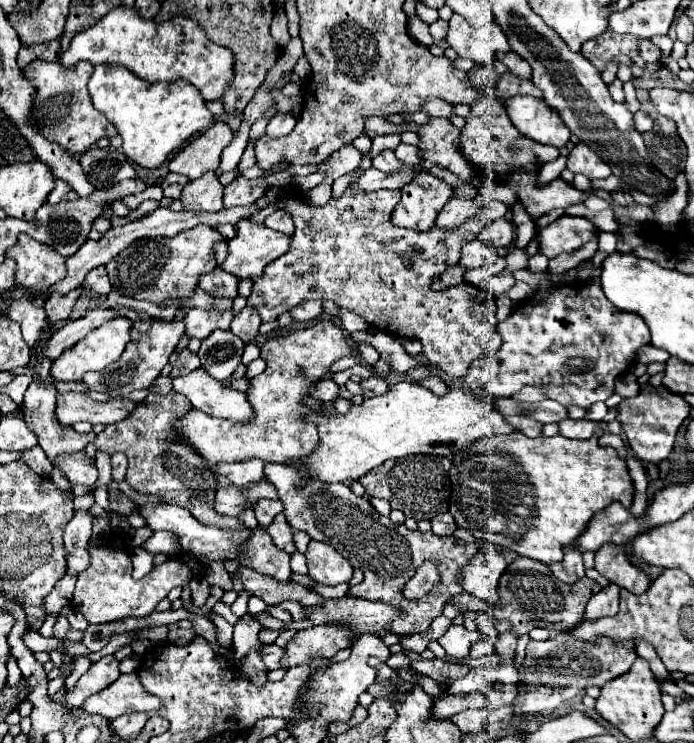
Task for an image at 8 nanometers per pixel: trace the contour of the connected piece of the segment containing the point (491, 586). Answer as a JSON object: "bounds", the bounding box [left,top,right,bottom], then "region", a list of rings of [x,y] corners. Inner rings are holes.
{"bounds":[462,549,506,603],"region":[[[482,549],[474,555],[474,561],[462,571],[462,587],[486,603],[498,601],[498,581],[506,569],[506,559],[498,549],[490,549],[490,553],[482,553]]]}

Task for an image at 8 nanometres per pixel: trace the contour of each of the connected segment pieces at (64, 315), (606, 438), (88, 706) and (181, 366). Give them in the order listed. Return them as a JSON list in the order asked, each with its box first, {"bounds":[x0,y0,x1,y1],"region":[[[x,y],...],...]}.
[{"bounds":[46,287,82,321],"region":[[[76,287],[72,289],[70,293],[66,295],[60,295],[60,293],[50,293],[50,297],[46,299],[46,313],[50,317],[50,321],[62,321],[62,319],[68,319],[70,317],[70,311],[74,307],[74,301],[80,297],[82,293],[82,287]]]},{"bounds":[598,433,626,459],"region":[[[604,433],[598,441],[600,441],[602,445],[614,447],[614,449],[616,449],[616,453],[624,459],[624,455],[626,455],[626,447],[624,447],[624,441],[620,439],[620,435],[610,435],[610,433]]]},{"bounds":[84,673,160,721],"region":[[[136,673],[120,675],[112,685],[94,693],[84,703],[86,713],[102,715],[104,719],[112,721],[124,713],[134,711],[156,711],[160,709],[158,697],[142,691],[142,683],[138,681]]]},{"bounds":[170,347,200,377],"region":[[[186,347],[186,349],[182,349],[182,351],[180,351],[180,357],[178,357],[178,361],[174,363],[170,377],[186,375],[186,373],[190,373],[190,371],[198,369],[198,367],[200,367],[200,359],[198,359],[198,353],[192,353],[192,351]]]}]

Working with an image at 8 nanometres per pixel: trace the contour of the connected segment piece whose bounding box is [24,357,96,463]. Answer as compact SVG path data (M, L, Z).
M38 357L36 359L36 365L34 365L34 371L36 371L36 377L32 379L26 395L24 395L24 407L26 407L26 419L30 421L30 427L36 431L38 435L38 445L44 449L48 461L52 463L58 455L68 455L68 453L74 453L74 451L80 451L84 449L88 443L92 443L95 440L95 433L90 431L86 435L80 435L76 433L72 427L68 429L62 429L58 425L58 421L54 421L54 397L56 397L56 387L52 383L52 377L50 377L50 365L52 361L48 357Z

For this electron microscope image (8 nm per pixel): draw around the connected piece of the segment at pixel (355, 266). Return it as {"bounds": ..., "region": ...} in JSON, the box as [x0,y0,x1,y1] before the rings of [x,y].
{"bounds":[248,189,502,377],"region":[[[350,189],[336,201],[330,199],[324,207],[308,205],[300,191],[298,197],[290,197],[290,201],[282,201],[282,207],[294,219],[294,235],[288,253],[272,261],[262,277],[254,279],[252,295],[248,297],[248,305],[252,305],[262,321],[274,321],[282,311],[298,305],[302,299],[330,299],[340,307],[346,307],[358,315],[362,315],[370,325],[396,333],[400,337],[418,339],[424,347],[424,355],[428,357],[432,367],[448,373],[450,377],[464,377],[472,361],[480,355],[494,353],[502,343],[496,331],[496,299],[492,293],[472,287],[470,283],[462,283],[458,287],[448,287],[442,291],[432,291],[430,283],[438,279],[448,265],[456,265],[460,259],[460,247],[468,239],[476,239],[484,229],[484,221],[468,219],[454,229],[432,229],[432,231],[410,231],[396,227],[392,223],[392,211],[400,201],[398,189],[380,189],[374,193],[352,193]]]}

